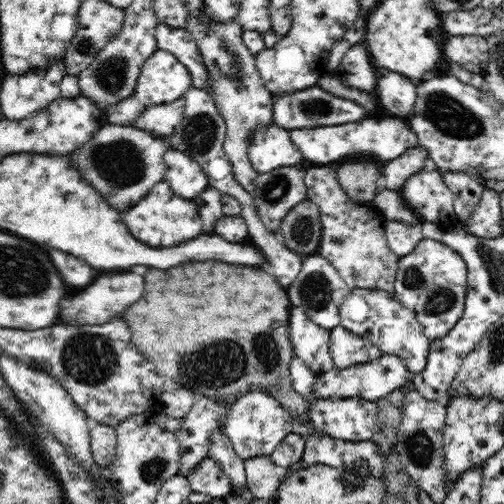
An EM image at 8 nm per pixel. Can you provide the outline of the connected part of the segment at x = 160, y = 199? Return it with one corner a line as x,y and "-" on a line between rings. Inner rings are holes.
166,181
156,183
138,204
121,214
121,220
134,238
138,238
140,242
152,248
178,246
182,242
188,242
200,236
204,230
199,207
193,199
185,199
176,195

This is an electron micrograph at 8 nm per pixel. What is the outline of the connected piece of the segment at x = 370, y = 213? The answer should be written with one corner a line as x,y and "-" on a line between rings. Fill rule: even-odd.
313,164
313,166
304,170
304,183
306,183
306,196
308,200
316,204
321,213
322,239
318,254
328,259
328,262
331,262
332,266
340,274
340,277
351,289
385,290
394,295
394,284
396,283
396,274
399,268
398,260
400,260
400,257
389,248
382,216
374,210
371,204
358,205
350,201
345,190
338,182
337,172
330,167
330,164

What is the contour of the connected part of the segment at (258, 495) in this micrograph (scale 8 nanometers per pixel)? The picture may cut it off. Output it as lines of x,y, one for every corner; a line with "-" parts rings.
270,456
244,459
244,471
246,471
247,490
252,492
254,499
264,500
277,496
282,476
286,474
286,469
274,463

